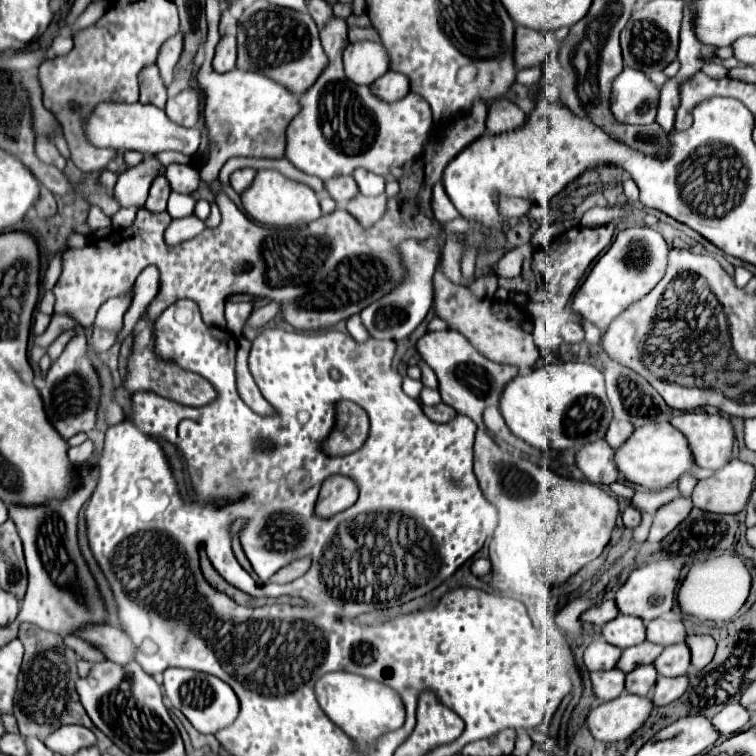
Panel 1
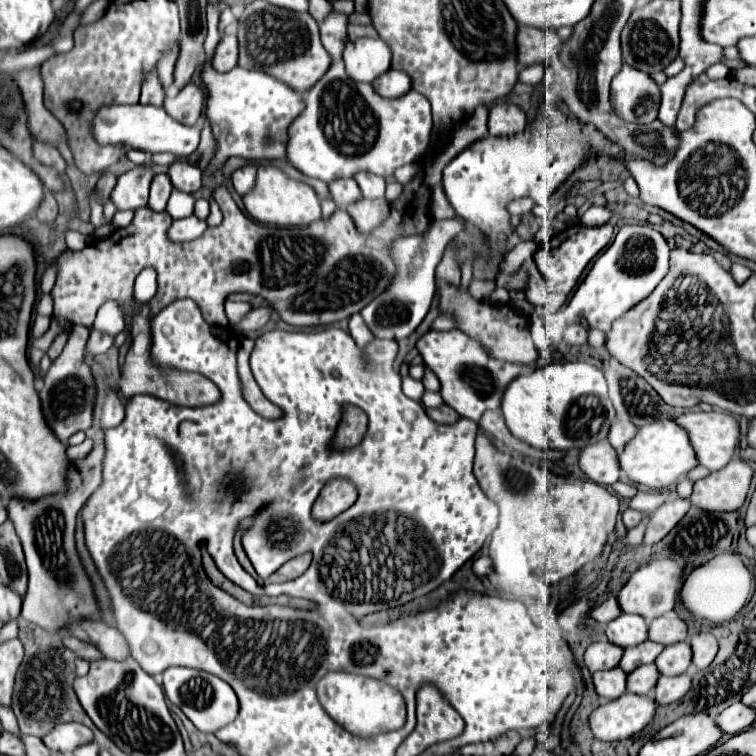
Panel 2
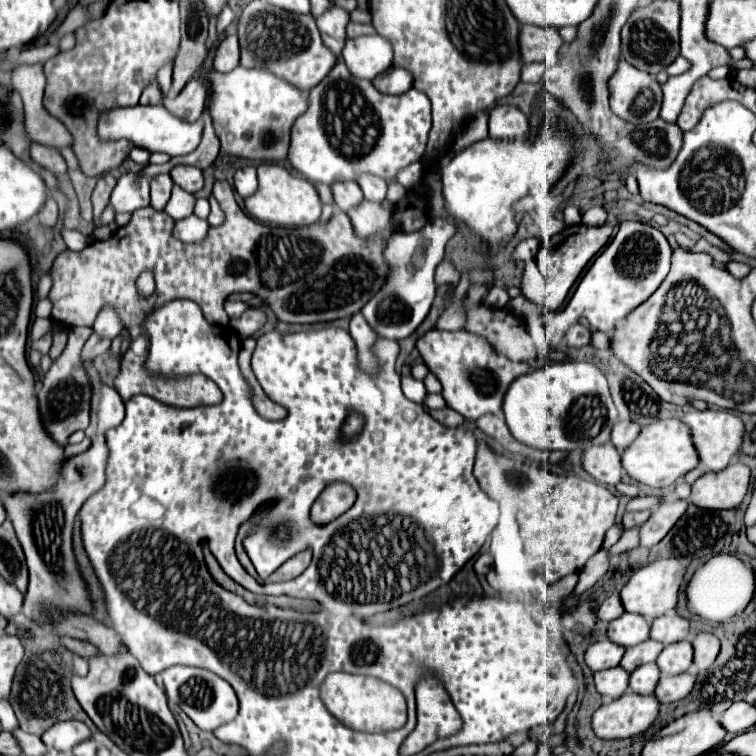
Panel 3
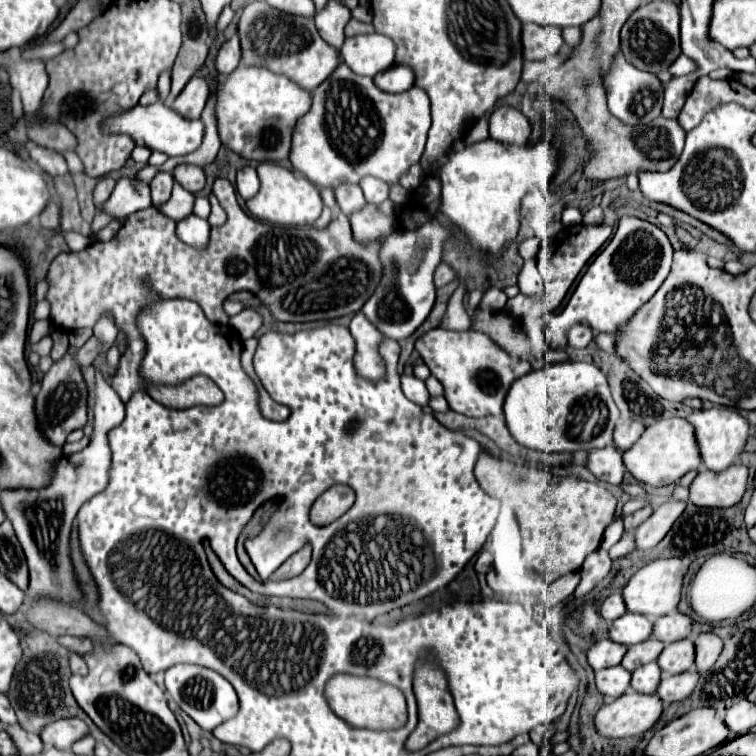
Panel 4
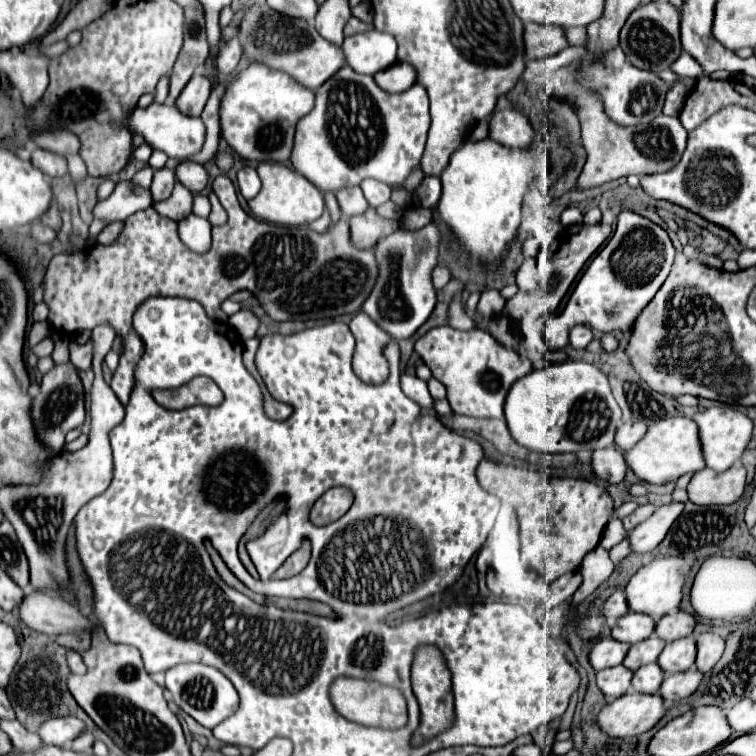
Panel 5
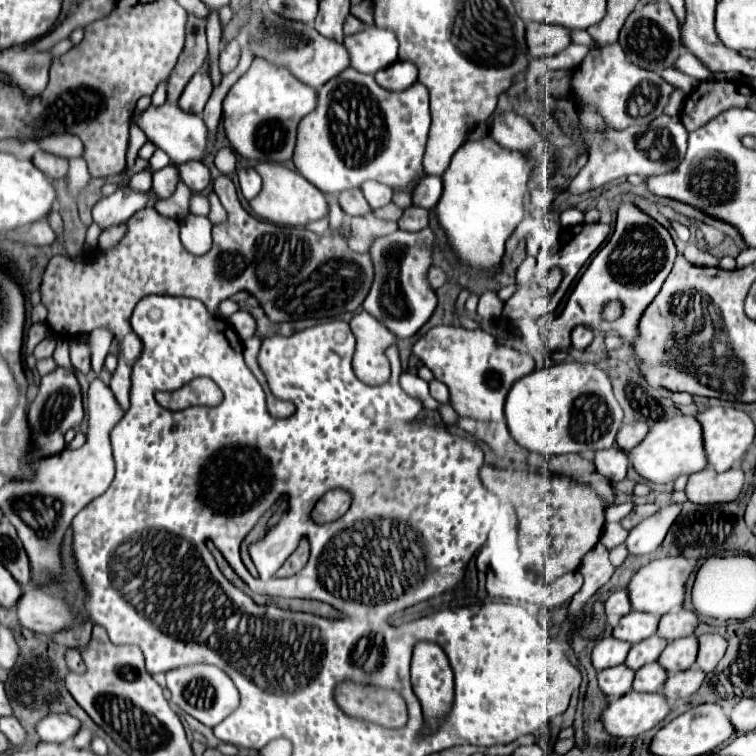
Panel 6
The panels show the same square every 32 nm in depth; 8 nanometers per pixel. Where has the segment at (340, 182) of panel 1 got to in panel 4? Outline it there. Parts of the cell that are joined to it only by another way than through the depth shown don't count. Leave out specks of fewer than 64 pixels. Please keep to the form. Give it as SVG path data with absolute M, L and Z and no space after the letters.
M342 184L340 188L334 190L334 194L336 194L336 202L338 202L340 210L346 216L350 216L350 214L354 214L366 206L364 194L362 194L360 186L356 186L356 184Z

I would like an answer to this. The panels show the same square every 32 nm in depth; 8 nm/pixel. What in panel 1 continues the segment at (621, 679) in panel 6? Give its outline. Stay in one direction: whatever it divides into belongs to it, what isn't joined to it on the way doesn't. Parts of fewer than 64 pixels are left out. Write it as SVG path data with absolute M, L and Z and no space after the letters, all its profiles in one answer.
M618 668L604 670L604 672L592 672L590 678L592 678L594 694L602 700L614 700L616 696L620 696L624 692L626 674L620 672Z

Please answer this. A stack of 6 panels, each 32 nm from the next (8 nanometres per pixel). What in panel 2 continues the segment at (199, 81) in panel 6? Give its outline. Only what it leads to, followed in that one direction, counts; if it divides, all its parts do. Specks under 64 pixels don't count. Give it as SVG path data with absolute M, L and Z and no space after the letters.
M190 82L188 88L184 88L176 98L166 98L164 108L170 116L180 120L182 124L196 124L202 108L204 108L204 88L202 84Z

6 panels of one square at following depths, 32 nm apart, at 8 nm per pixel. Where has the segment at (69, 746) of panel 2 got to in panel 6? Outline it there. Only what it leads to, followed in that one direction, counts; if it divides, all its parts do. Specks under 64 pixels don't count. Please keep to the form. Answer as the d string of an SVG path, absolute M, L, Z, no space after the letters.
M48 714L44 716L36 732L44 742L68 742L80 728L80 720L70 714Z

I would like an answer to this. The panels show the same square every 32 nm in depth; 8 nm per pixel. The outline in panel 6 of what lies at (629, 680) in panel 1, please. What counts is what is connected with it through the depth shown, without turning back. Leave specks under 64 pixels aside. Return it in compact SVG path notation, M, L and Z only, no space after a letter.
M652 662L648 666L642 666L636 672L632 688L638 692L662 692L666 678L668 678L668 672L658 662Z

